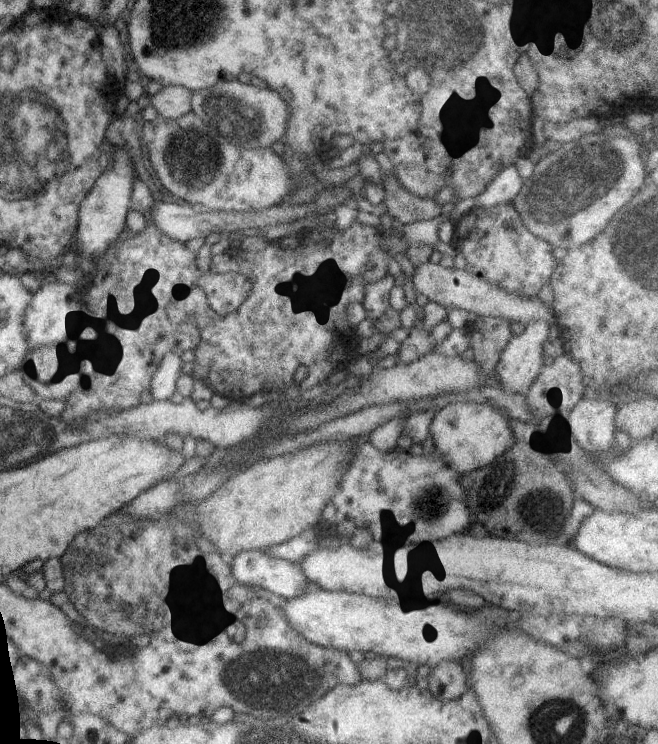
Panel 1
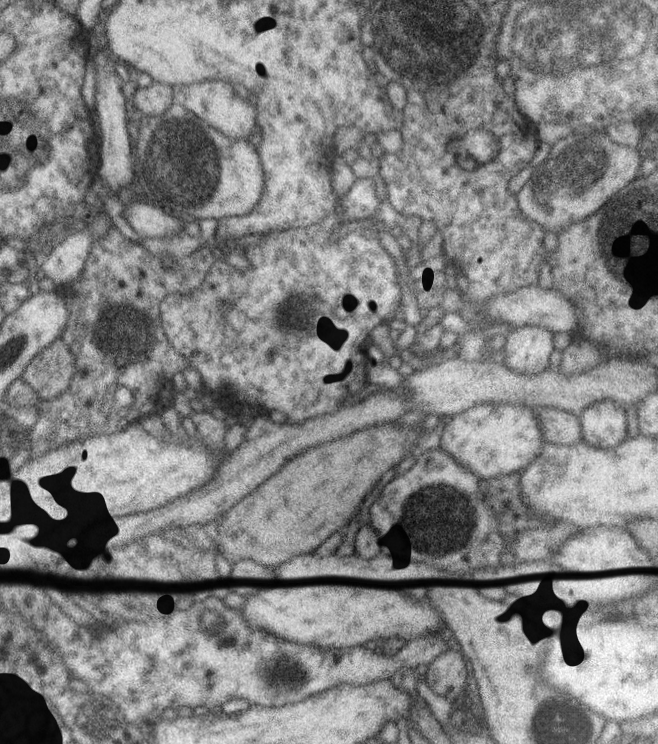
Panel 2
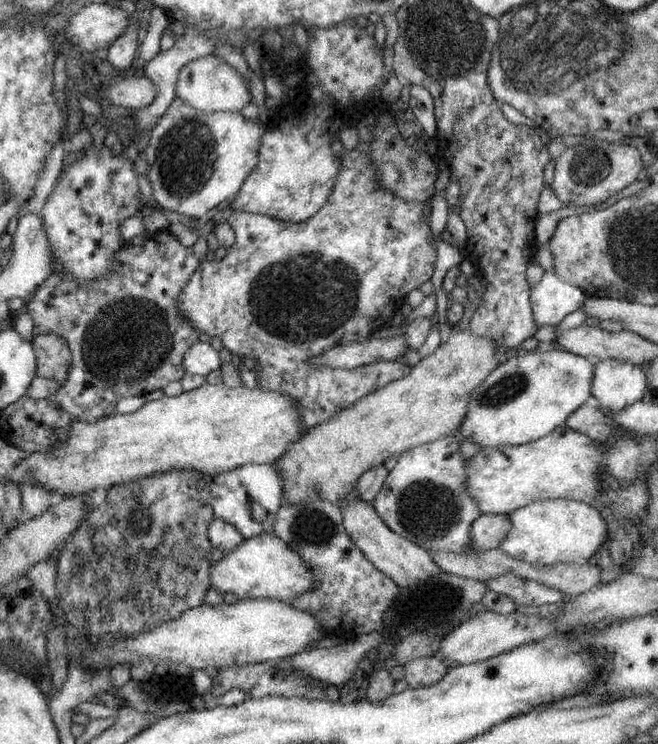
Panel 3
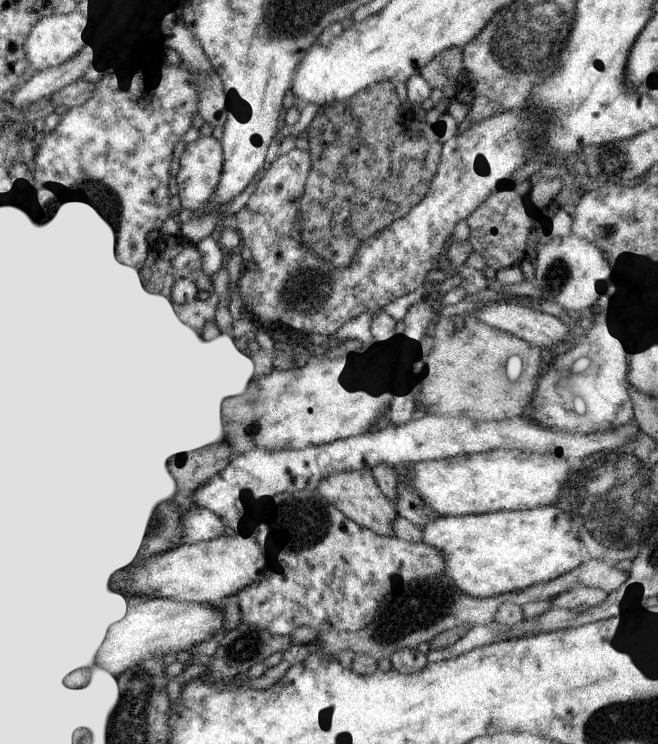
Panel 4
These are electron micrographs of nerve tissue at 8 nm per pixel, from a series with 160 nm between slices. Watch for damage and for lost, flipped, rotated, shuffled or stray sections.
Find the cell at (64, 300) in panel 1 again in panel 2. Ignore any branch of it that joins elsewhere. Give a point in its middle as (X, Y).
(41, 317)

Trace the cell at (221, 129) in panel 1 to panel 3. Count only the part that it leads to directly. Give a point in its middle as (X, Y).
(205, 82)

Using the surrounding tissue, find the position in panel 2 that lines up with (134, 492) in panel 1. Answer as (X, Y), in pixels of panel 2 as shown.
(128, 511)

